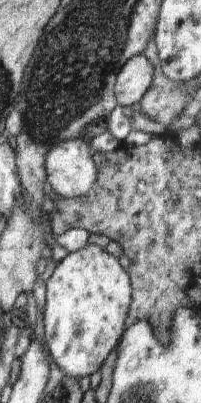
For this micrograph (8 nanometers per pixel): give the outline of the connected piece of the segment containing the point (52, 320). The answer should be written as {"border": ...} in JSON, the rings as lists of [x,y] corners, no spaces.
{"border":[[[86,244],[82,249],[73,251],[64,257],[60,262],[57,263],[54,272],[51,277],[47,280],[46,293],[45,293],[45,306],[44,306],[44,325],[45,325],[45,339],[46,345],[48,345],[47,351],[53,359],[53,363],[56,364],[68,377],[82,378],[96,373],[100,366],[106,361],[108,354],[113,351],[114,348],[119,344],[120,338],[124,333],[125,327],[124,322],[128,317],[128,310],[131,304],[131,281],[129,273],[126,272],[120,263],[118,258],[114,258],[111,254],[104,251],[104,248],[95,244]]]}

